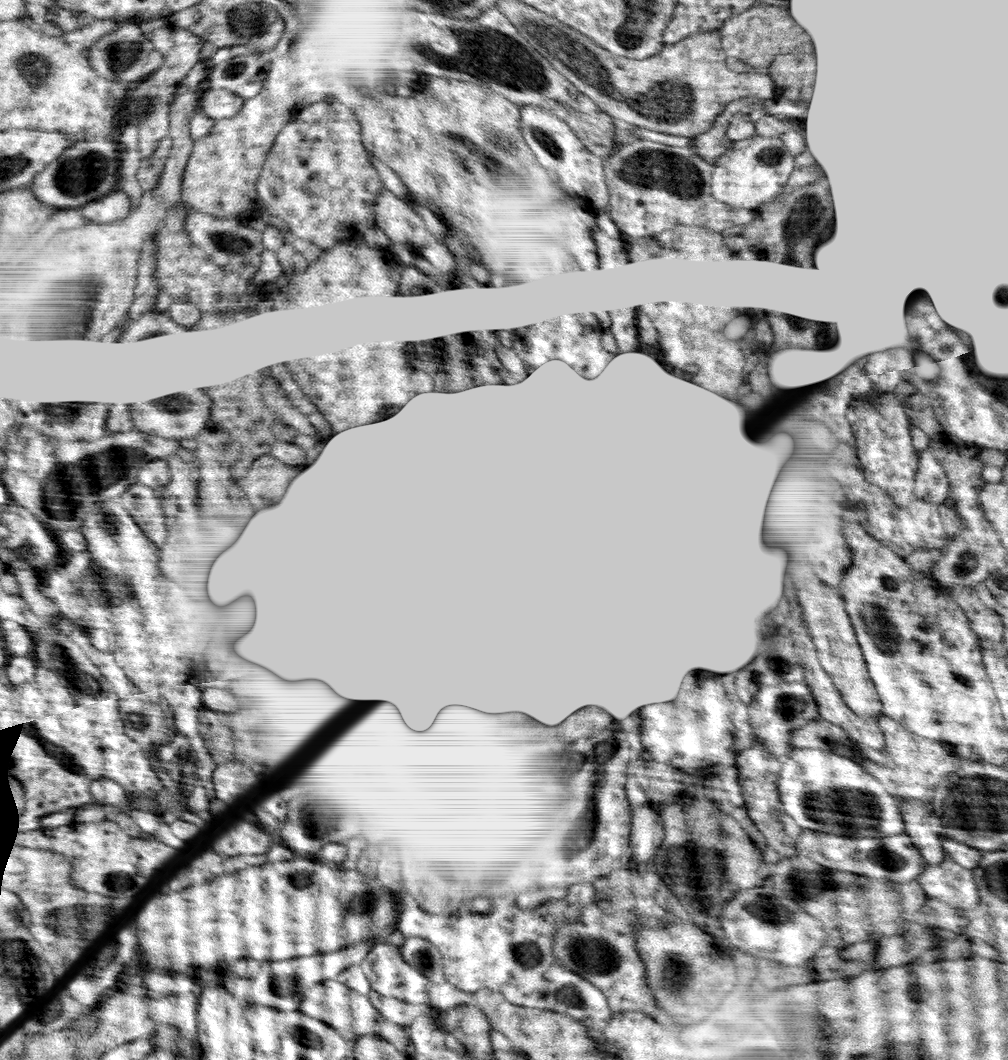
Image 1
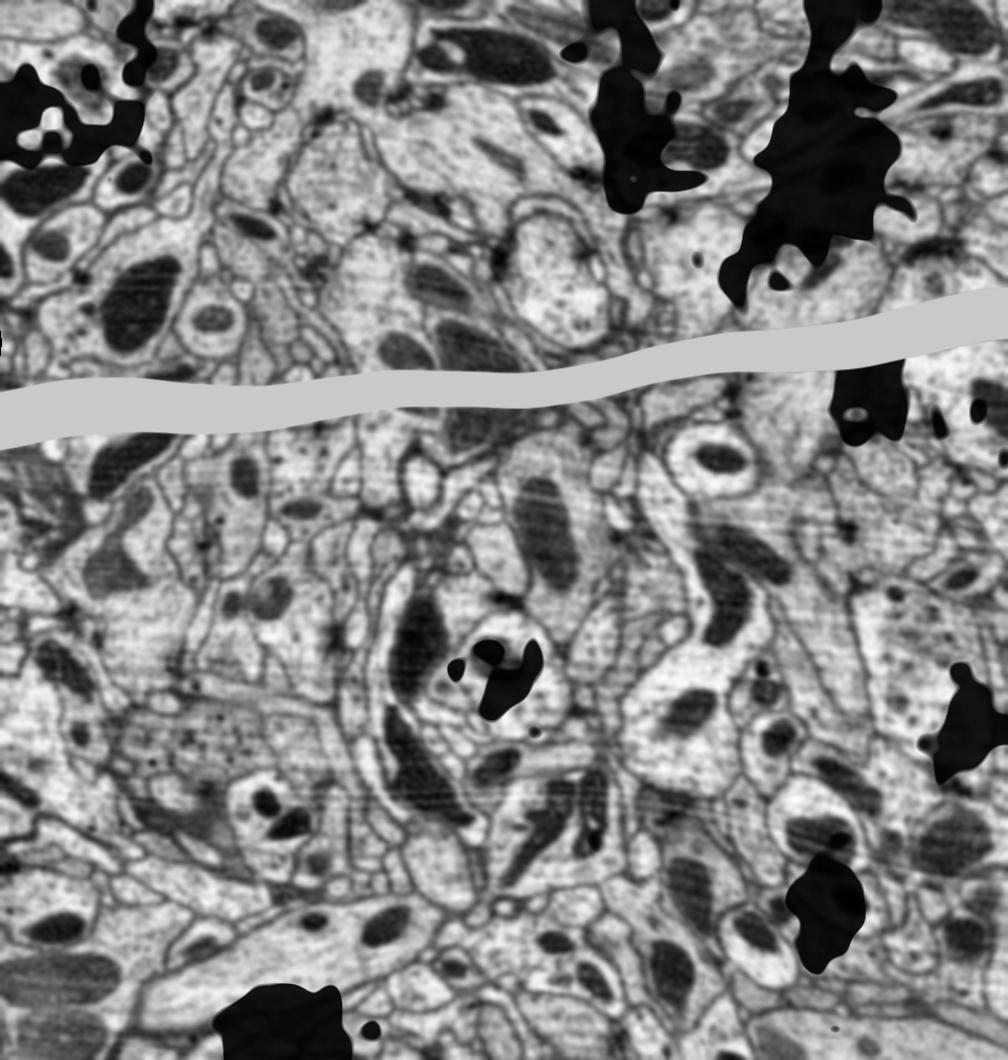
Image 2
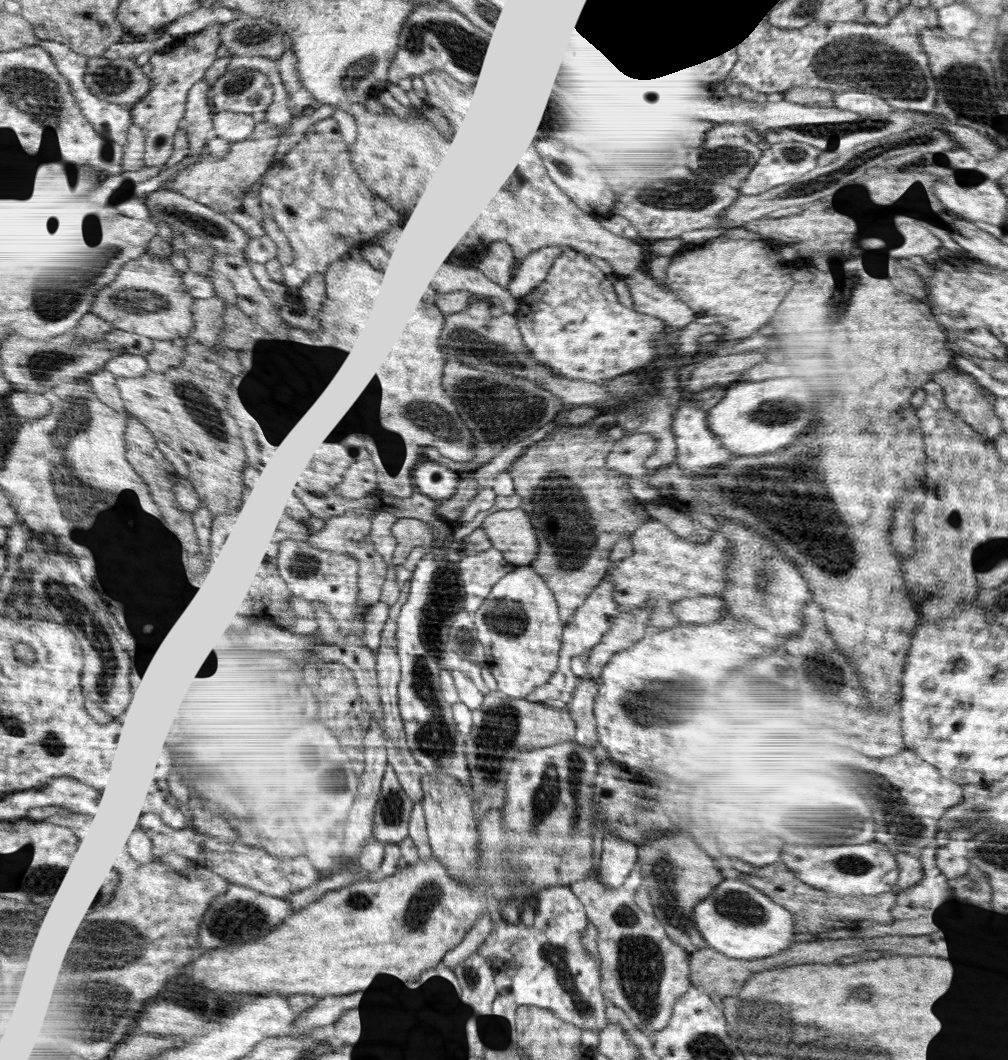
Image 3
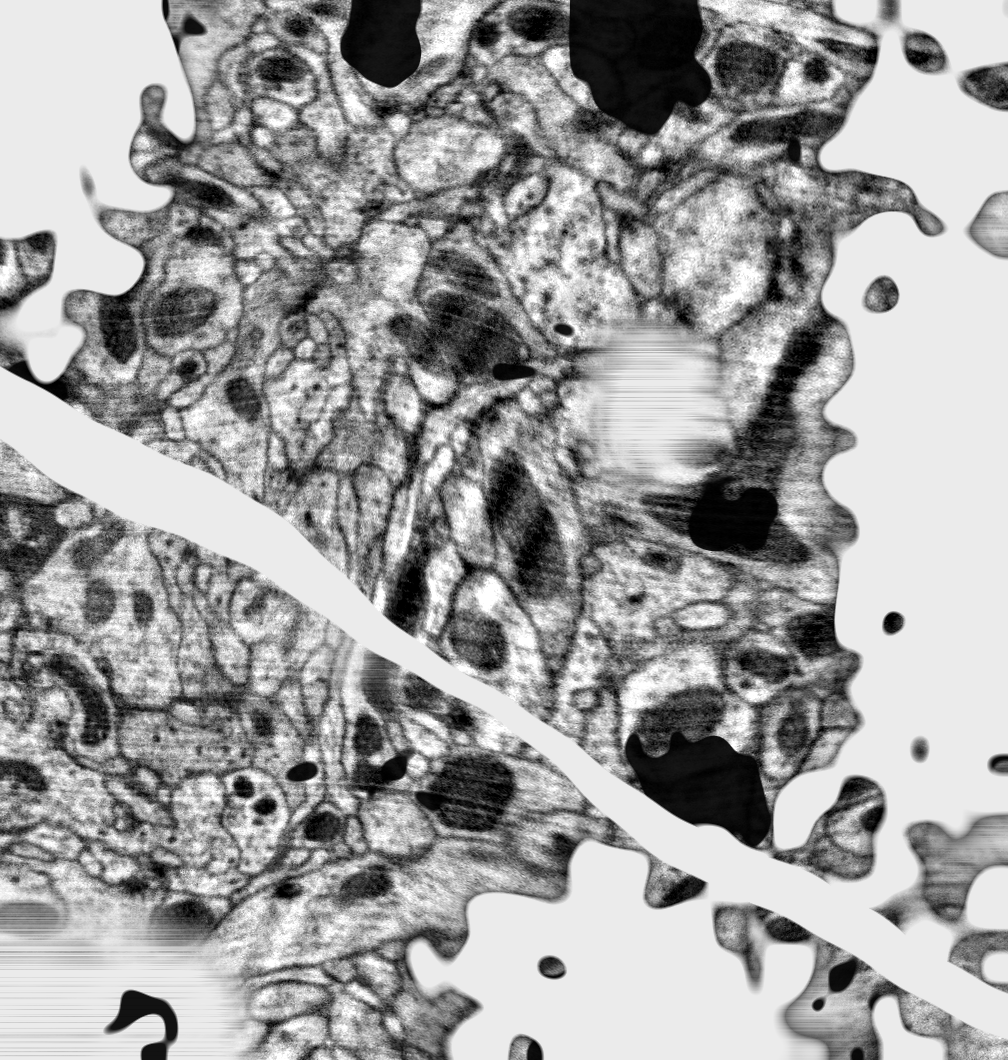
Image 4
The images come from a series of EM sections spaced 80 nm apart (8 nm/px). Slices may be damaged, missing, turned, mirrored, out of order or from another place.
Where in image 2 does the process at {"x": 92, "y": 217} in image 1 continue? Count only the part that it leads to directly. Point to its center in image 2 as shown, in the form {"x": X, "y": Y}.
{"x": 178, "y": 204}

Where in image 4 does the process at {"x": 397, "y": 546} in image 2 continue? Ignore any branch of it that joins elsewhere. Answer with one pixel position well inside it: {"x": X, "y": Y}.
{"x": 376, "y": 499}

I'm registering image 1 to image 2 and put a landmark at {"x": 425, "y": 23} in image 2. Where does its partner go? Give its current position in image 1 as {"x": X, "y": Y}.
{"x": 417, "y": 11}

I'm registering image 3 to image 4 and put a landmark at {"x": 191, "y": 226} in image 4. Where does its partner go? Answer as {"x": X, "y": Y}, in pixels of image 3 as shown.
{"x": 149, "y": 237}

